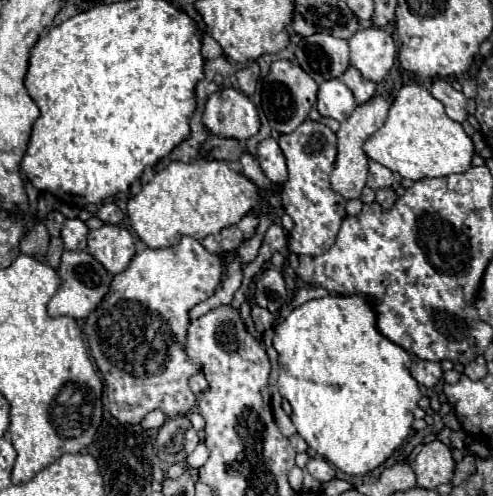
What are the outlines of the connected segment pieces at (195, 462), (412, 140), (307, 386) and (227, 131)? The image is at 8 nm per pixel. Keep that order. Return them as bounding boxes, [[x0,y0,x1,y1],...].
[[187,443,209,469],[363,83,471,181],[273,295,421,477],[203,89,259,139]]

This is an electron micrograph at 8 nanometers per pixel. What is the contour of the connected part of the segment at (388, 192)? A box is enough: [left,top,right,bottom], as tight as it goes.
[377,187,397,209]

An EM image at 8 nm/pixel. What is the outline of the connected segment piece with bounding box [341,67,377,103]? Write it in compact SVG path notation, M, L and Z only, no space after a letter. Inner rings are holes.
M349 67L349 69L343 73L341 81L351 89L351 93L353 93L353 97L355 97L357 103L367 103L367 101L373 97L375 87L377 87L375 83L363 79L363 77L359 75L359 71L355 71L353 67Z

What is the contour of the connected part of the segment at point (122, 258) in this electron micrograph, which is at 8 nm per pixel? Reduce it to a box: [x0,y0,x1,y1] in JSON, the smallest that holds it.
[87,225,135,275]

